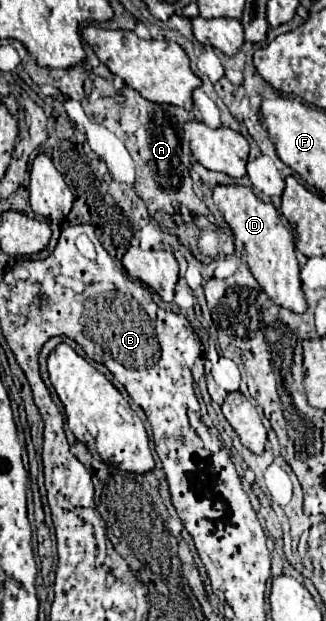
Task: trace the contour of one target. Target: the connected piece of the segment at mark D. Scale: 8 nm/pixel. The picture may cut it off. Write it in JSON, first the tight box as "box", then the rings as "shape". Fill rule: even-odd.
{"box":[214,184,306,312],"shape":[[[216,184],[214,188],[214,204],[228,222],[228,226],[234,232],[238,252],[244,256],[250,272],[258,280],[258,284],[264,288],[264,292],[270,296],[270,300],[282,308],[288,308],[292,312],[306,312],[306,298],[302,292],[300,282],[300,266],[296,260],[296,248],[294,248],[294,236],[288,226],[284,226],[280,214],[272,206],[272,202],[260,200],[252,188],[234,184],[224,186]]]}

